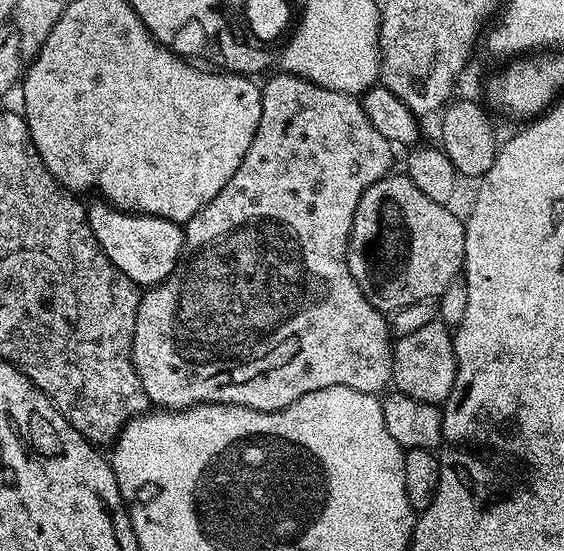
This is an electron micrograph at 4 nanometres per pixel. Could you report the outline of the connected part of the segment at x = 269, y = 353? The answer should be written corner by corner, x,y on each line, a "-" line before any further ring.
279,71
277,75
261,85
260,126
252,138
252,146
248,146
248,154
244,154
244,162
240,162
236,174
228,178
224,190
220,190
212,202
205,204
191,220
186,221
182,256
170,276
141,293
135,318
133,361
149,403
159,409
181,410
194,408
197,404
235,404
261,412
275,412
292,406
292,402
304,398
304,394
332,386
378,394
385,384
391,383
394,375
394,346
387,317
373,308
368,298
364,298
356,278
352,278
348,270
346,251
352,222
356,218
356,206
360,206
360,198
368,186
391,175
395,149
372,126
357,95
316,86
310,80
293,76
291,72

